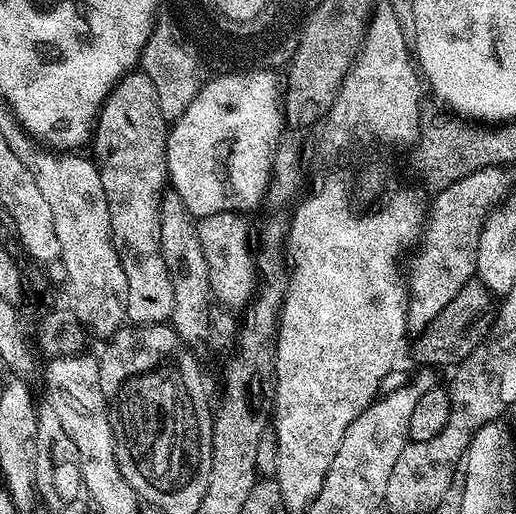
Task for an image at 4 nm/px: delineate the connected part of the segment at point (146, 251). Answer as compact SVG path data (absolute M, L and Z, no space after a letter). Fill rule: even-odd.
M136 68L108 93L90 142L96 149L94 161L100 169L102 192L106 192L112 246L122 264L122 272L126 272L126 318L137 326L167 323L174 312L174 284L160 251L160 196L169 181L169 129L162 108L158 108L158 92L154 92L150 76Z

